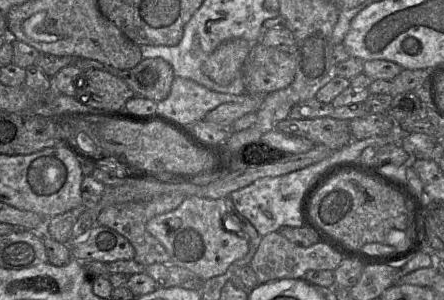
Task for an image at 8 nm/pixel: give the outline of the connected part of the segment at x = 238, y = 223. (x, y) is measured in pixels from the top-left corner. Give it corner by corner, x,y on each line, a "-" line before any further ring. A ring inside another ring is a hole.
229,197
225,198
224,201
230,213
230,216
228,214
228,217
224,219
224,228
231,234
235,234
239,237
245,237
246,235
246,239
249,243
247,254
233,263
236,266
247,266
250,264
262,236
260,236
254,226
236,210

